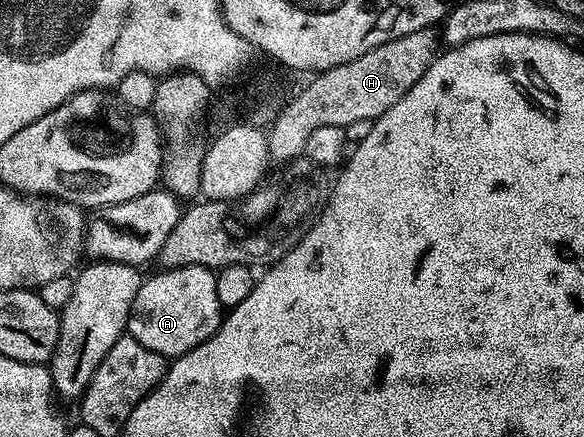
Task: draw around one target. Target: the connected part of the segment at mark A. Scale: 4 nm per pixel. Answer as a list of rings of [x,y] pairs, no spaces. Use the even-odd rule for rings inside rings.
[[[180,266],[174,270],[168,268],[160,271],[162,274],[153,274],[142,281],[139,292],[131,304],[127,333],[143,348],[151,348],[151,352],[159,352],[166,360],[178,358],[180,354],[191,352],[203,340],[207,340],[221,327],[223,307],[219,304],[219,295],[215,292],[216,273],[208,266]]]

